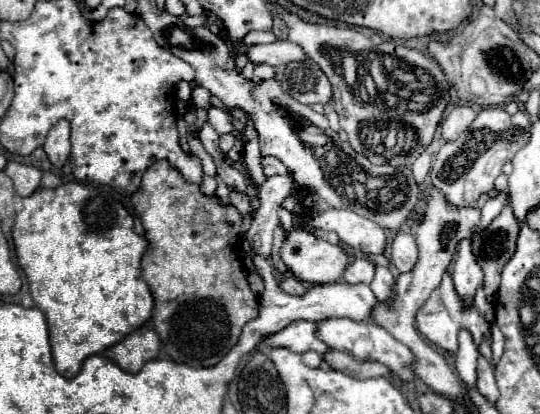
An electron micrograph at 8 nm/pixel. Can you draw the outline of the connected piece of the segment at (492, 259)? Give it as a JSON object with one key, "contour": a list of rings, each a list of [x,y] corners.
{"contour":[[[505,206],[503,212],[483,232],[477,232],[471,240],[473,256],[485,274],[483,288],[489,300],[497,294],[501,272],[507,260],[515,254],[517,236],[519,220],[515,220],[511,208]]]}

